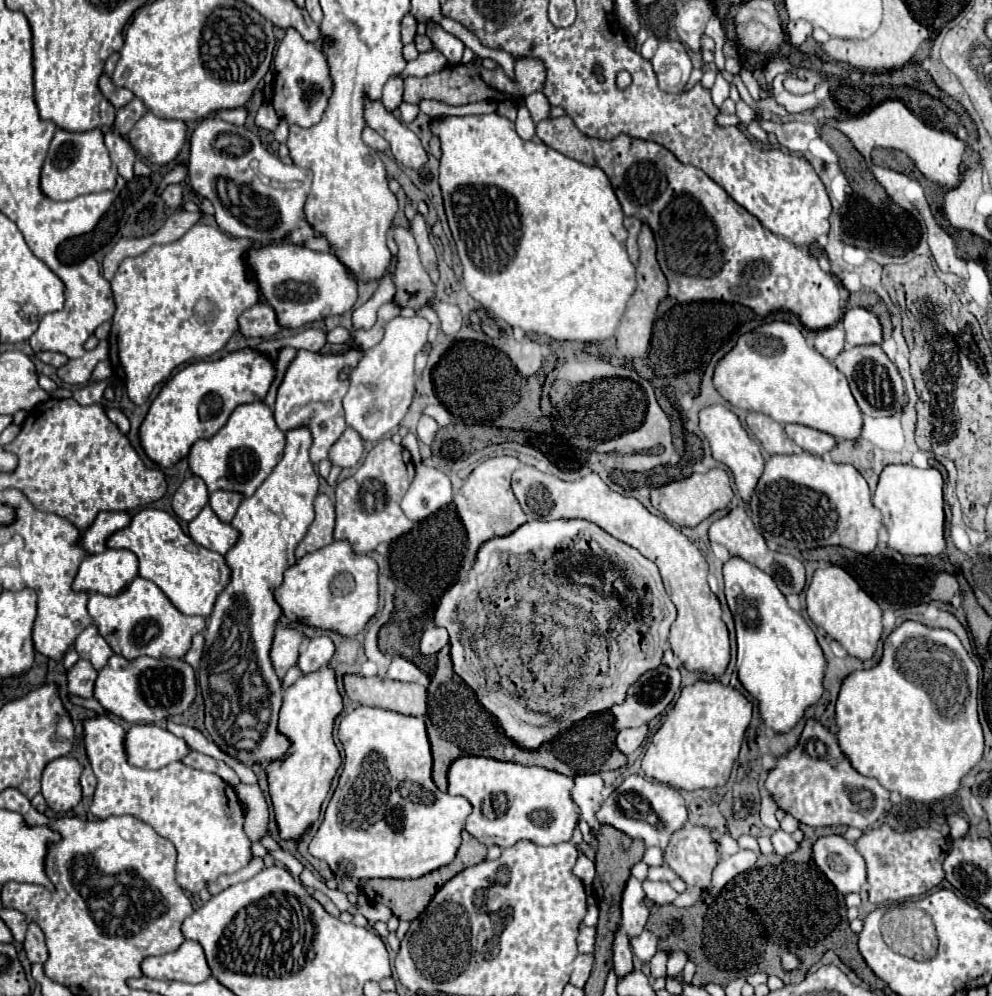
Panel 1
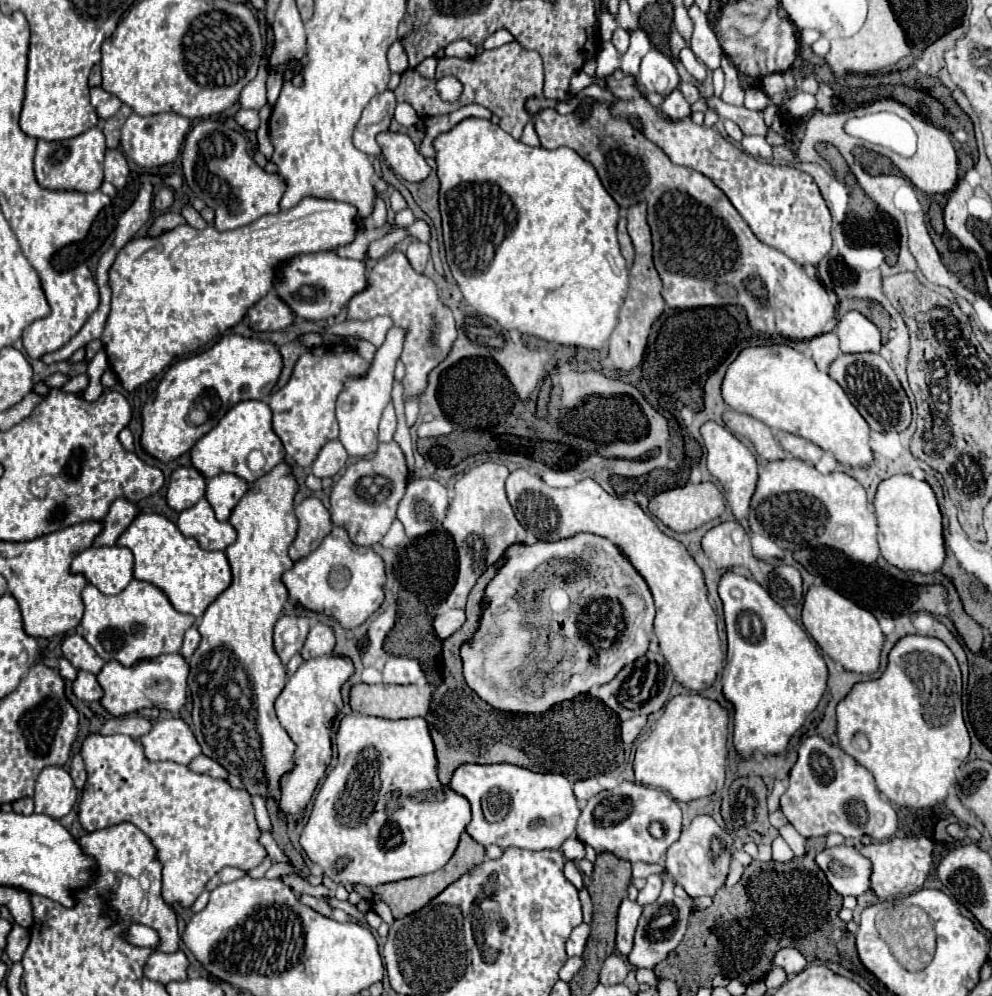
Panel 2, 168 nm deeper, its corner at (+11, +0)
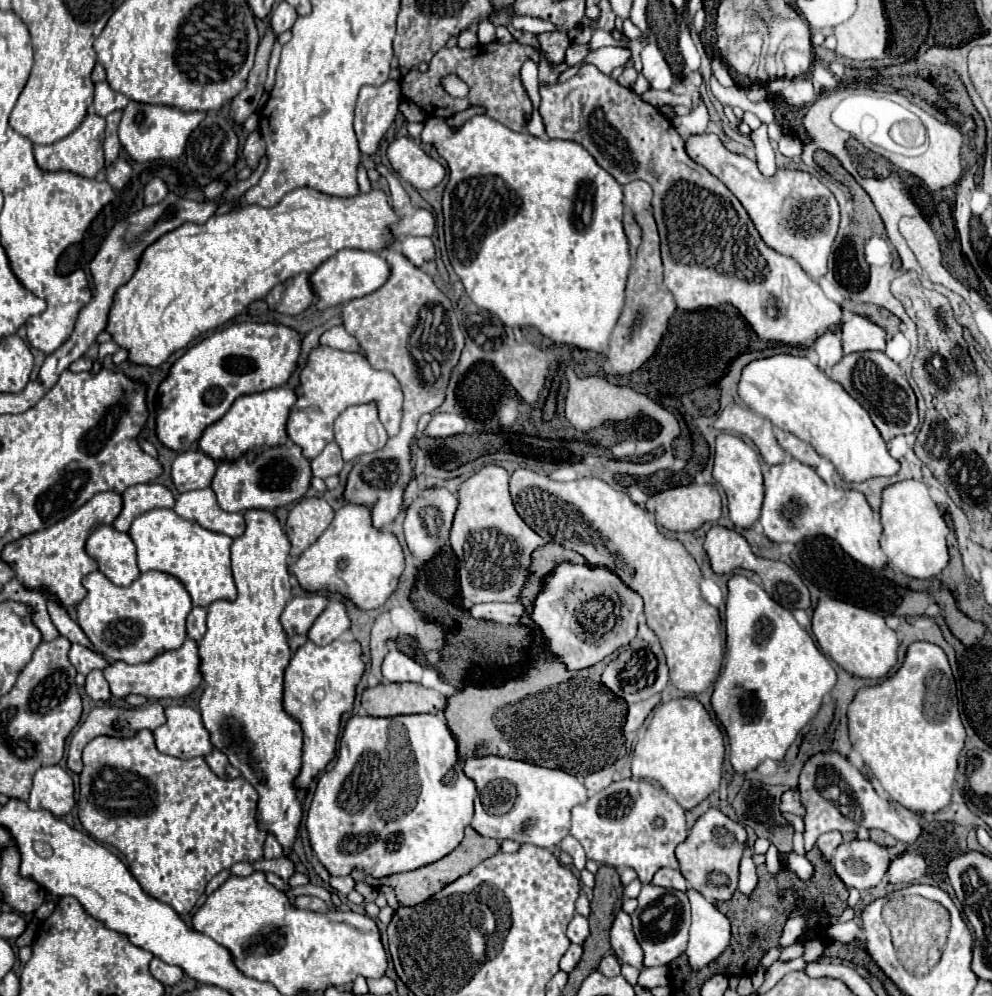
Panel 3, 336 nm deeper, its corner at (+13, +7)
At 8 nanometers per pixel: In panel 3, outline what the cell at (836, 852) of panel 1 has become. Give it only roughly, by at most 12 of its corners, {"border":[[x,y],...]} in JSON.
{"border":[[874,841],[836,847],[832,867],[846,887],[876,887],[892,855]]}

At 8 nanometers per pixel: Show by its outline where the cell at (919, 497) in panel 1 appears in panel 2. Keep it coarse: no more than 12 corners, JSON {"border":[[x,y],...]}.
{"border":[[892,476],[874,500],[888,564],[934,574],[946,558],[934,490]]}

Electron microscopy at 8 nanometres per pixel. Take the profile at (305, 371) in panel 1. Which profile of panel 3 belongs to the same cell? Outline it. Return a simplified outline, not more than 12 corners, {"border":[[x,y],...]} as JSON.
{"border":[[314,347],[286,433],[310,461],[350,405],[394,437],[402,389],[362,353]]}

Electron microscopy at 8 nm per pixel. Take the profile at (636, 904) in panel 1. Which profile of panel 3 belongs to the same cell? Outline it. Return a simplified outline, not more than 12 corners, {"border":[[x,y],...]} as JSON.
{"border":[[620,911],[610,929],[614,955],[642,969],[642,949],[632,919]]}

